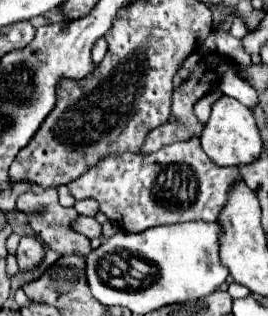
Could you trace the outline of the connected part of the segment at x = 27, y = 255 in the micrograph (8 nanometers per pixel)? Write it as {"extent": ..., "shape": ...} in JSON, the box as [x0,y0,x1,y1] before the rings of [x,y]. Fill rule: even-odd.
{"extent":[16,236,44,272],"shape":[[[24,236],[20,240],[18,252],[16,252],[16,260],[22,272],[30,272],[34,270],[42,260],[44,260],[44,246],[38,238],[28,238]]]}

